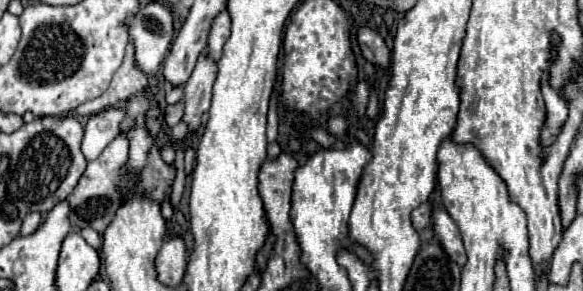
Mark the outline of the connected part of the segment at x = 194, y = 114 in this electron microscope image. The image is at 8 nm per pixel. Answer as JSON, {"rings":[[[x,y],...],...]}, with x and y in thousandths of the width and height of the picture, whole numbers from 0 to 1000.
{"rings":[[[352,175],[341,189],[338,223],[317,285],[317,395],[314,423],[321,423],[324,457],[338,450],[345,430],[345,395],[362,361],[362,299],[372,265],[372,223],[362,210]]]}

